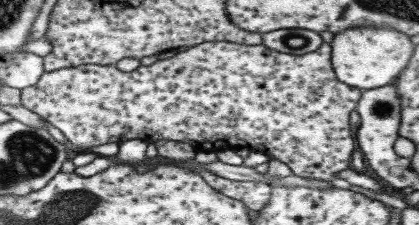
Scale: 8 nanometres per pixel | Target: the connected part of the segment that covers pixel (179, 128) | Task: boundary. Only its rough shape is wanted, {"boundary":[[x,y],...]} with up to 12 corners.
{"boundary":[[205,41],[44,72],[21,106],[69,147],[246,147],[349,185],[330,45]]}

